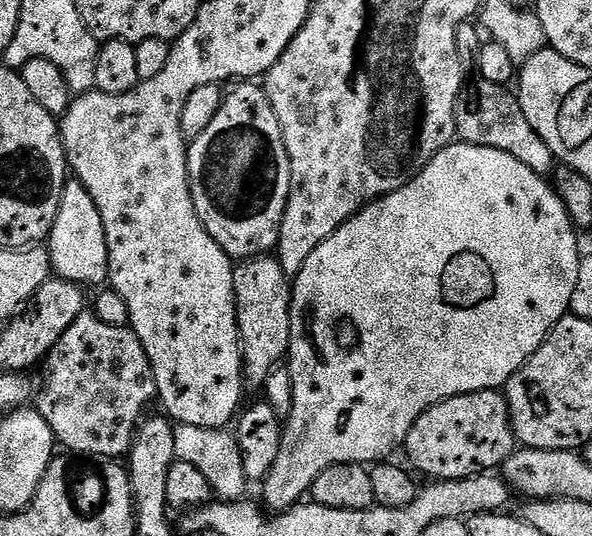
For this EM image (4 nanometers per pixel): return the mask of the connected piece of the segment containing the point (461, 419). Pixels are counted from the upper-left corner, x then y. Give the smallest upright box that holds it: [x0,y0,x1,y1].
[404,390,516,482]

